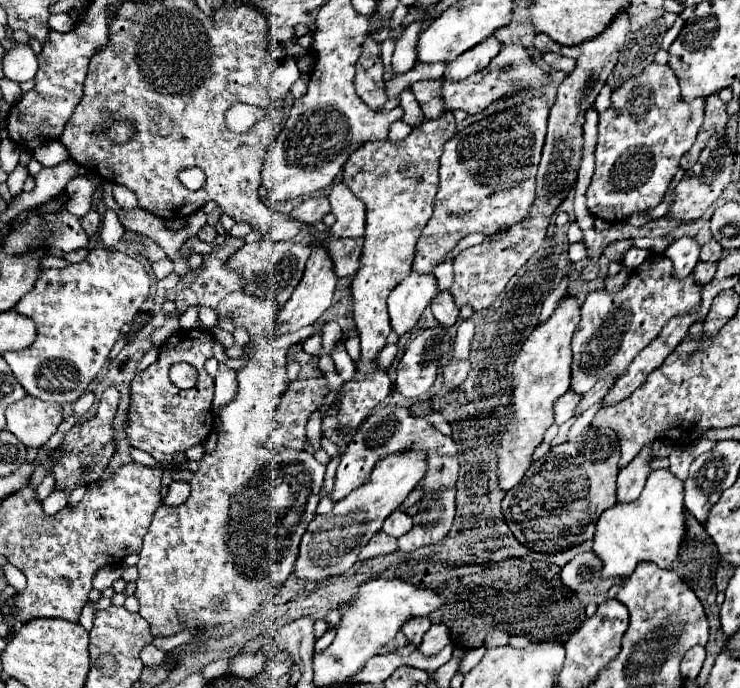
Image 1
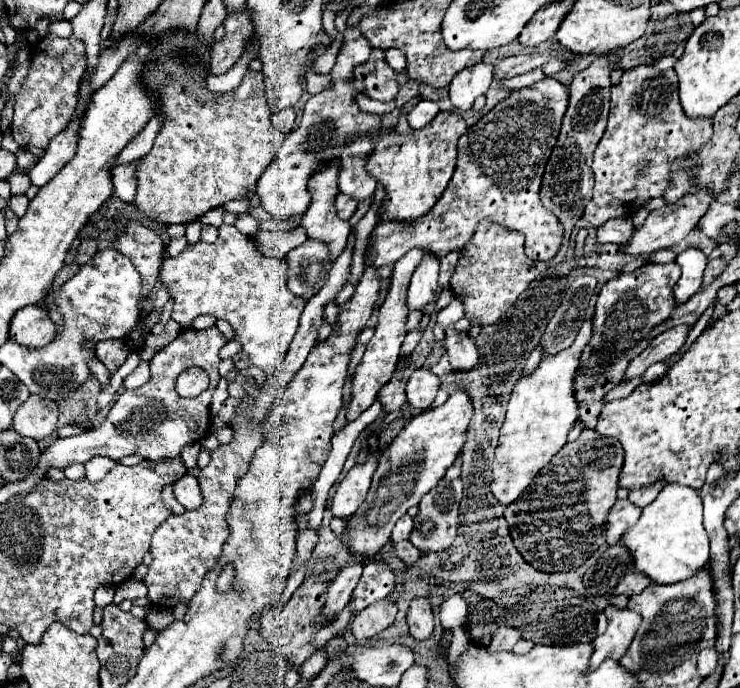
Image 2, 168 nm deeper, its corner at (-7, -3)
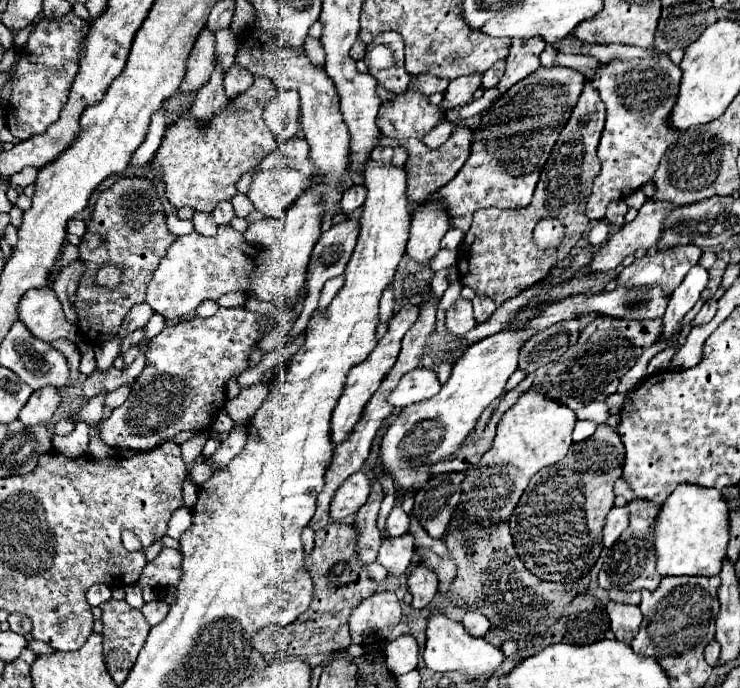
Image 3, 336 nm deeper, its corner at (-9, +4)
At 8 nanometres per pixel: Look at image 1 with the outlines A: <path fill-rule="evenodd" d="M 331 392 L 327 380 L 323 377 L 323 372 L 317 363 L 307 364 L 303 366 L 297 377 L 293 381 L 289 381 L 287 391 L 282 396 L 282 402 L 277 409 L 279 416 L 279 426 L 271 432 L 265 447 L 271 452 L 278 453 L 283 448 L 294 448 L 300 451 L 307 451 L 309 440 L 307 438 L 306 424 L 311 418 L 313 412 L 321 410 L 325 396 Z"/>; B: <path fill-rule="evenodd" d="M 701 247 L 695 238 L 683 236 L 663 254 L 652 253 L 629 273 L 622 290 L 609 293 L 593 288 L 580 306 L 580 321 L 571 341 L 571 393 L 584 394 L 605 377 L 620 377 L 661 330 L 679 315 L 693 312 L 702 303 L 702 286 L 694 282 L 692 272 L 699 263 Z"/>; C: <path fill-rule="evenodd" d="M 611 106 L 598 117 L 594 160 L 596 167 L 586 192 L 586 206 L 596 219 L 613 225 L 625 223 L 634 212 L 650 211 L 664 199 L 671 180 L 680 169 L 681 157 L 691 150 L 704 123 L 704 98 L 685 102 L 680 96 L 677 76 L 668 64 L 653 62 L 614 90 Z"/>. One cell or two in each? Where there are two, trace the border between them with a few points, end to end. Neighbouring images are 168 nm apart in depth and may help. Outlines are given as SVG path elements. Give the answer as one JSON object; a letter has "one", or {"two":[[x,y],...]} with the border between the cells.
{"A":"one","B":{"two":[[664,253],[672,263],[671,272],[676,277],[684,278],[689,275],[691,276]]},"C":"one"}

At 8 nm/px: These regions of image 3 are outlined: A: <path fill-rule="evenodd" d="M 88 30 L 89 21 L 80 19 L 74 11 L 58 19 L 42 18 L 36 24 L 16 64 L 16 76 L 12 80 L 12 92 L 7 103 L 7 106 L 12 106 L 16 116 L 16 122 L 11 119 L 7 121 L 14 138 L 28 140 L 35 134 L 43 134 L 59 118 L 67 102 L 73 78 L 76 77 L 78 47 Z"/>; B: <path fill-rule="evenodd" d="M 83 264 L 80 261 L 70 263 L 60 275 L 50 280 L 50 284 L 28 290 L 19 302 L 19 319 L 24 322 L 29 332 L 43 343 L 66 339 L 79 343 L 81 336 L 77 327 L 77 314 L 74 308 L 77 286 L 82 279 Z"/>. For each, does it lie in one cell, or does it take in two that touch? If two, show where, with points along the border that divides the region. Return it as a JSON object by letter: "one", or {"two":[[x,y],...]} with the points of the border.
{"A":"one","B":{"two":[[50,284],[61,304],[64,316],[76,325]]}}

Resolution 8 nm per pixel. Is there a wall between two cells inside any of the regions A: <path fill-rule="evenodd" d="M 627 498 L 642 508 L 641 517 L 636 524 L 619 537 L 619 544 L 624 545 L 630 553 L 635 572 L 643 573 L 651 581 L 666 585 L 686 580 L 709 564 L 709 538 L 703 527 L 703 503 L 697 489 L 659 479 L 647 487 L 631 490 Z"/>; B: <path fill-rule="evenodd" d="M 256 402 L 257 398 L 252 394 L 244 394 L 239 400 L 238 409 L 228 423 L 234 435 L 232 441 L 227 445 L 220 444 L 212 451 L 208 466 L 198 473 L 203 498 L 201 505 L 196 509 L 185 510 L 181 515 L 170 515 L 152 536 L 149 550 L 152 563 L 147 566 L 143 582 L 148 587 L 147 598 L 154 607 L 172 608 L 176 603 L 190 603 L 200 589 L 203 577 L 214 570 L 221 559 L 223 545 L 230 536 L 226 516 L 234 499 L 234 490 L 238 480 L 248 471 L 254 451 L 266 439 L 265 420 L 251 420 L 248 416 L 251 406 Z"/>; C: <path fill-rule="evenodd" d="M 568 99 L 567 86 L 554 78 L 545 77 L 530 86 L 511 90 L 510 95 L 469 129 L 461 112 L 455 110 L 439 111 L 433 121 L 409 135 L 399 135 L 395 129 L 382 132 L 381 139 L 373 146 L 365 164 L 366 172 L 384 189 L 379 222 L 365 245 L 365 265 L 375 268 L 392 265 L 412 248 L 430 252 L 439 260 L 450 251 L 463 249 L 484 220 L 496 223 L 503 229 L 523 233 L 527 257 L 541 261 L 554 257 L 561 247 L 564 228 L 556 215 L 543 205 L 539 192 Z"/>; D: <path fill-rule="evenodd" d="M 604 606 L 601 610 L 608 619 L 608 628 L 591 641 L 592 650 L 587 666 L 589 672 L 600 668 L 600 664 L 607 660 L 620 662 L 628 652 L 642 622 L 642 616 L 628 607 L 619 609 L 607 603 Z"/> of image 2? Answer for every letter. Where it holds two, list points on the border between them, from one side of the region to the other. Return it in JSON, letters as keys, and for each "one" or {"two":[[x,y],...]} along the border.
{"A":{"two":[[665,482],[653,499],[642,508]]},"B":"one","C":{"two":[[467,129],[457,141],[453,173],[435,205],[412,223],[379,222]]},"D":"one"}

